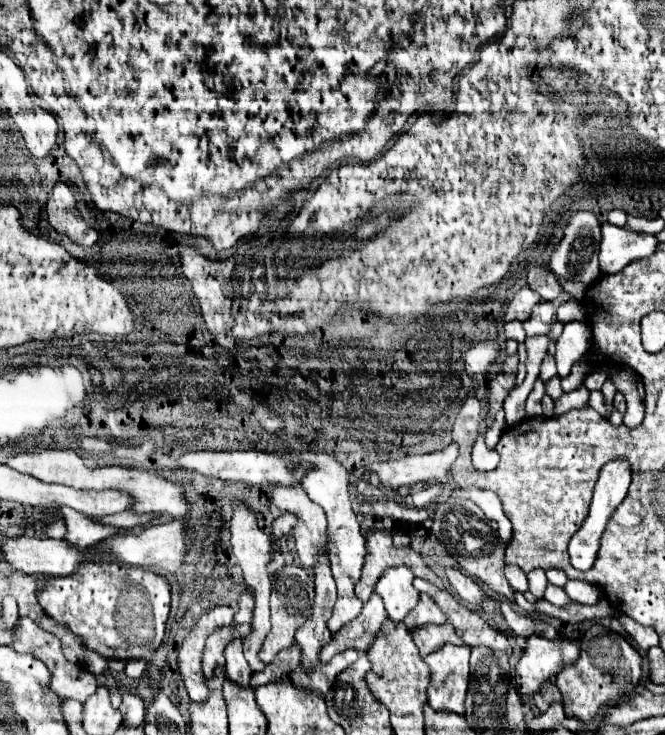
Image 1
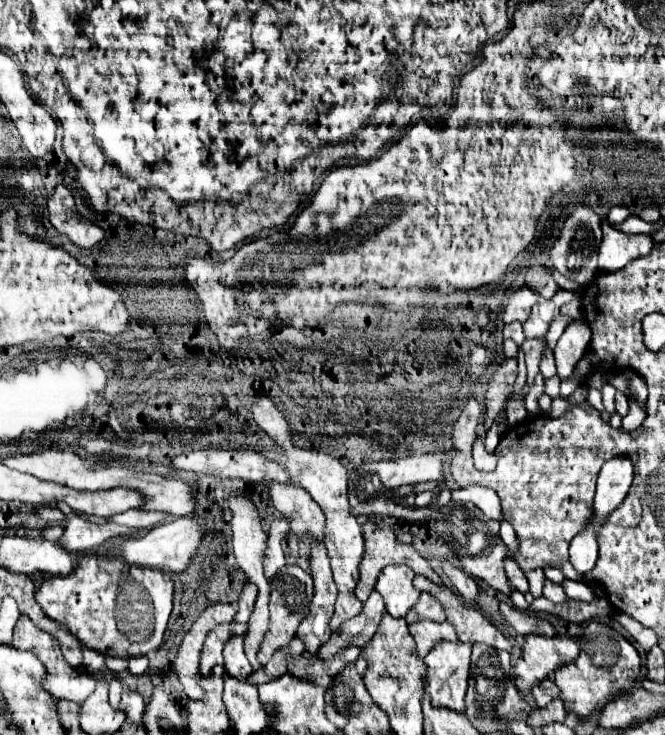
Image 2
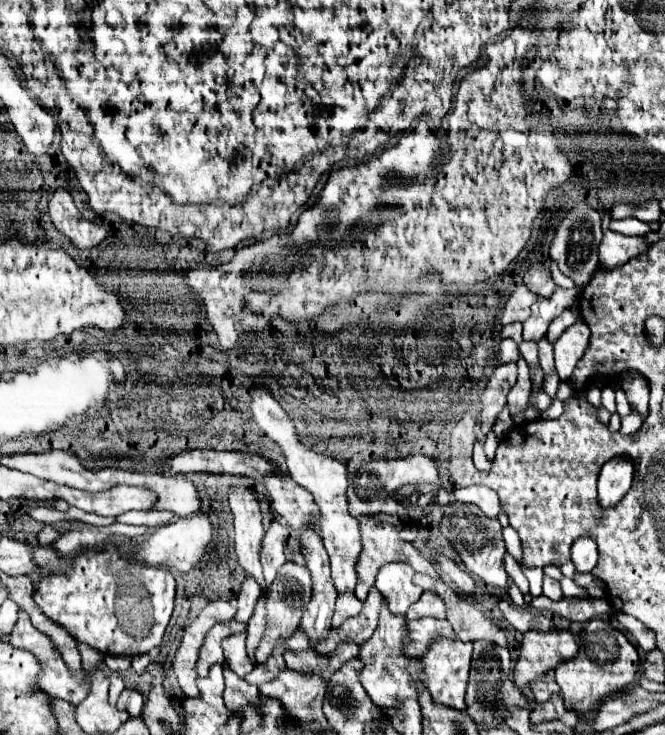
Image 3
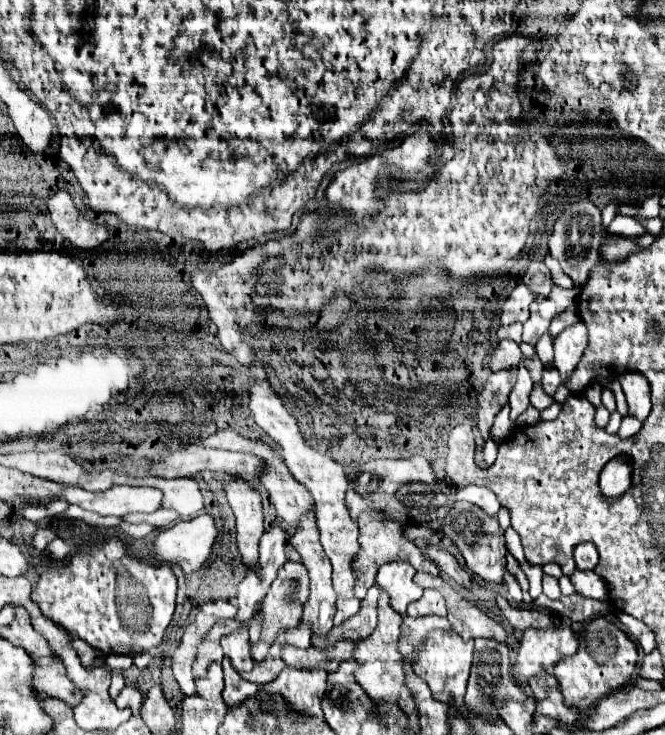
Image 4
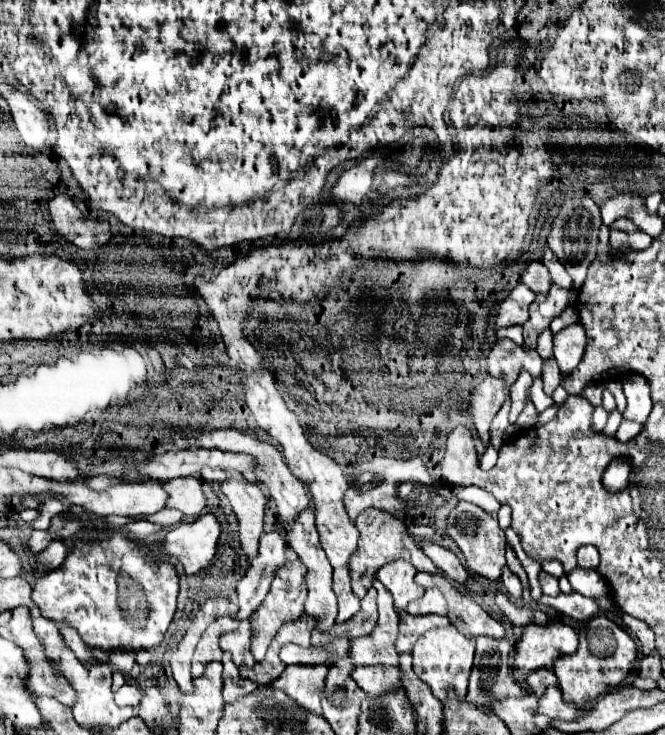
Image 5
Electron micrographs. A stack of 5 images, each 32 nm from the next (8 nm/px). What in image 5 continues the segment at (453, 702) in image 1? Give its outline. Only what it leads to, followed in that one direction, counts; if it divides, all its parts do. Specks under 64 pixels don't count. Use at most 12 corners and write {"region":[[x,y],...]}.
{"region":[[454,626],[416,642],[414,672],[438,700],[464,700],[474,638]]}

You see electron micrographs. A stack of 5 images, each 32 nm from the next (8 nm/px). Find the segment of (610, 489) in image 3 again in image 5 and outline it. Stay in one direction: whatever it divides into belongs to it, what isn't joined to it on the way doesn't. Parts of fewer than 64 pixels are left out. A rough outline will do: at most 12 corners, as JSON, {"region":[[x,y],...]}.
{"region":[[612,460],[602,484],[616,494],[628,488],[630,464]]}

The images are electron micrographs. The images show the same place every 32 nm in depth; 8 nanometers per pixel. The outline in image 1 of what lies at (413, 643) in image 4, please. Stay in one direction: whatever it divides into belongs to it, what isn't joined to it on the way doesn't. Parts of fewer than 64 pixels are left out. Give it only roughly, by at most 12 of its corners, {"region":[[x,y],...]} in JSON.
{"region":[[452,624],[416,628],[420,656],[440,644],[464,644]]}

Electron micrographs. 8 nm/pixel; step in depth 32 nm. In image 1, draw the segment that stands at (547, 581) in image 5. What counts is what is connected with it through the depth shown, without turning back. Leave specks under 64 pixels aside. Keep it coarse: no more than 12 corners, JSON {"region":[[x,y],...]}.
{"region":[[548,584],[544,600],[554,606],[572,604],[564,588]]}

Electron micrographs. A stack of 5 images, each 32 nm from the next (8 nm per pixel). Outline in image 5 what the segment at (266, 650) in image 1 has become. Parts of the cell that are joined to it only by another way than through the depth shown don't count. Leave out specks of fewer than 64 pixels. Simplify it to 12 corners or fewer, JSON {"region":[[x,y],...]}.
{"region":[[306,568],[278,570],[264,604],[252,614],[252,656],[264,660],[272,638],[302,616]]}

